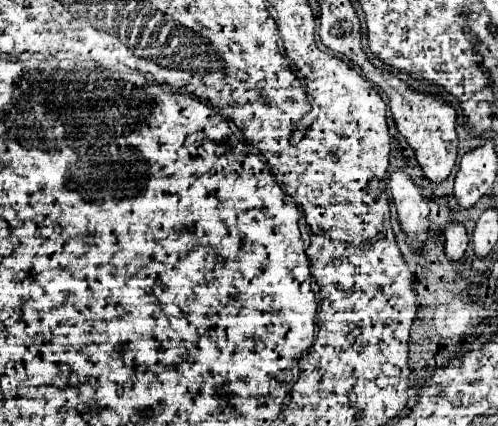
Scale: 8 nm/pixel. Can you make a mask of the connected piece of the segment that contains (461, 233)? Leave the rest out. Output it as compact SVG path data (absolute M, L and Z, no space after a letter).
M452 223L444 231L444 243L446 243L446 257L450 261L460 261L468 247L468 235L466 229L458 223Z

